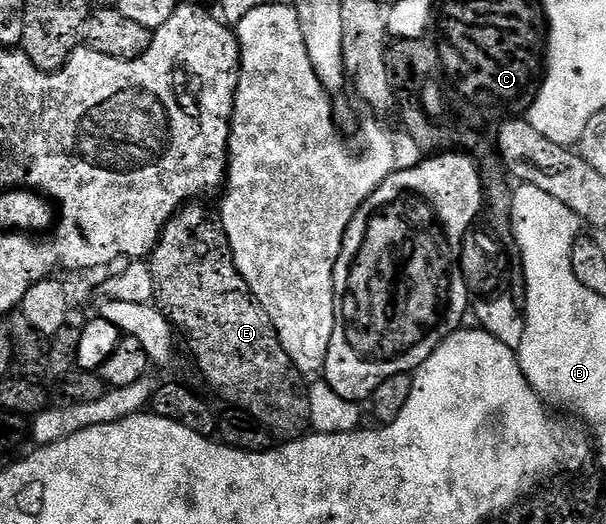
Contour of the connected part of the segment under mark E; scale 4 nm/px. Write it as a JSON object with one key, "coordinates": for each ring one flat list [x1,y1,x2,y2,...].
{"coordinates":[[190,202,185,204,184,207,178,208,177,213,165,224,165,229,162,230,160,238,157,239,157,244,153,247,147,263,151,270,151,278,155,282,155,294,153,295,153,299,156,307,164,312,169,323,173,325,174,329,176,329,180,335,181,332,185,335,185,340,189,343,189,352,193,355,193,360,197,363,197,368,201,371,202,378,229,403,229,406,244,412,247,416,253,416,259,423,264,424,265,427,270,430,276,430,278,433,280,433,279,431,285,432,284,439,286,441,299,440,302,436,306,435,311,428,309,423,309,419,311,418,311,406,309,405,307,384,301,381,304,380,303,373,291,362,287,350,283,350,283,346,279,342,277,331,271,322,271,318,267,314,267,310,263,310,263,306,255,298,255,294,249,289,245,279,239,274,239,270,235,266,233,255,229,249,227,234,225,233,225,227,221,221,218,209,216,207,208,208,205,202]]}

